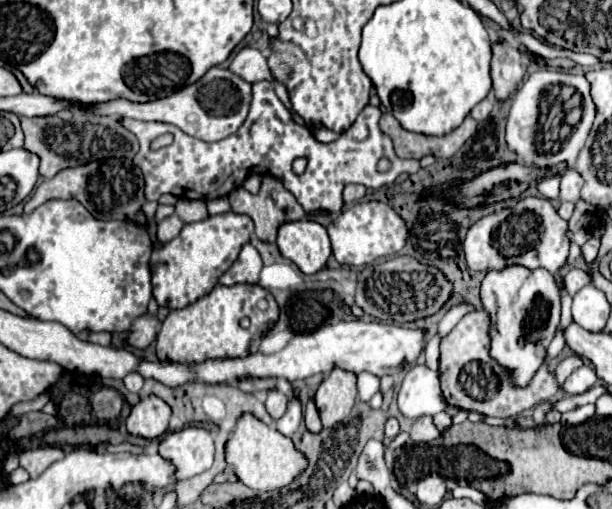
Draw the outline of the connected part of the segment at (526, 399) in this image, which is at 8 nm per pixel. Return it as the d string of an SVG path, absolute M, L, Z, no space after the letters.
M484 309L464 315L458 325L440 341L440 383L444 399L452 407L478 411L488 417L518 417L536 403L548 401L564 383L564 379L580 365L582 359L568 357L558 365L556 373L550 373L548 361L544 361L526 387L516 387L510 373L490 357L490 315Z

